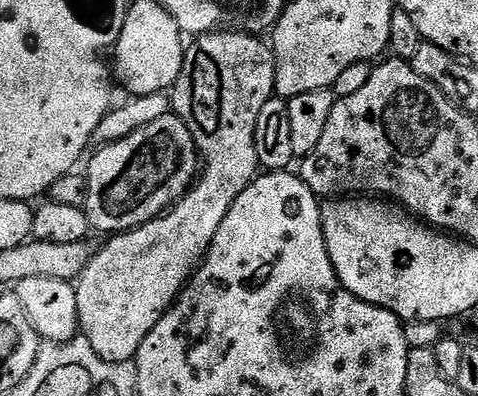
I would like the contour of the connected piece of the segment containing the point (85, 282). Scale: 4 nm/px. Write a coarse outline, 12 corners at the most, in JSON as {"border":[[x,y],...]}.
{"border":[[207,32],[171,108],[203,167],[75,281],[79,332],[128,364],[257,179],[270,45]]}

